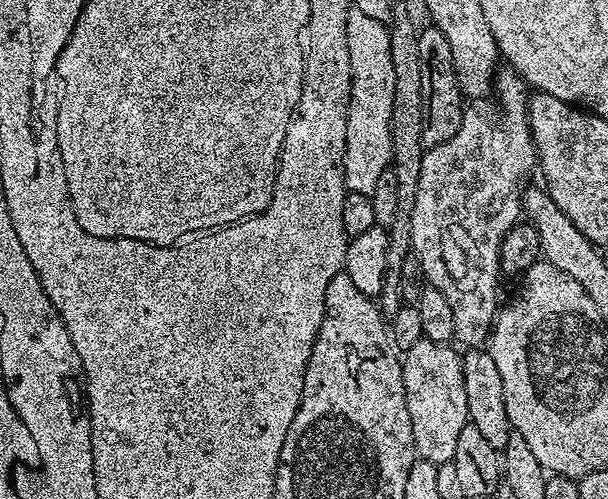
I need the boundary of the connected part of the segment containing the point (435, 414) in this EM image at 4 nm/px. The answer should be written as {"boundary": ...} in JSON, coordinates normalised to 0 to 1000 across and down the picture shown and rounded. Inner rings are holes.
{"boundary":[[[697,679],[679,687],[679,695],[666,703],[661,725],[666,800],[673,848],[679,848],[684,910],[694,922],[720,934],[745,926],[745,904],[752,904],[752,878],[758,872],[758,856],[771,848],[757,701],[734,683]]]}

